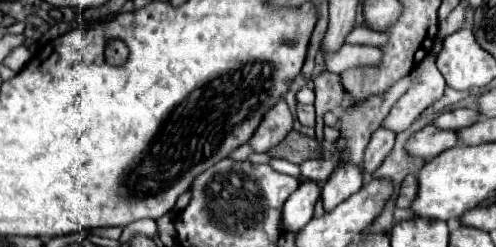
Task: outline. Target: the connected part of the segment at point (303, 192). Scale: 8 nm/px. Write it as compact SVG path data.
M302 179L300 187L288 197L282 215L282 229L300 231L314 213L314 205L320 199L320 183L312 179Z

